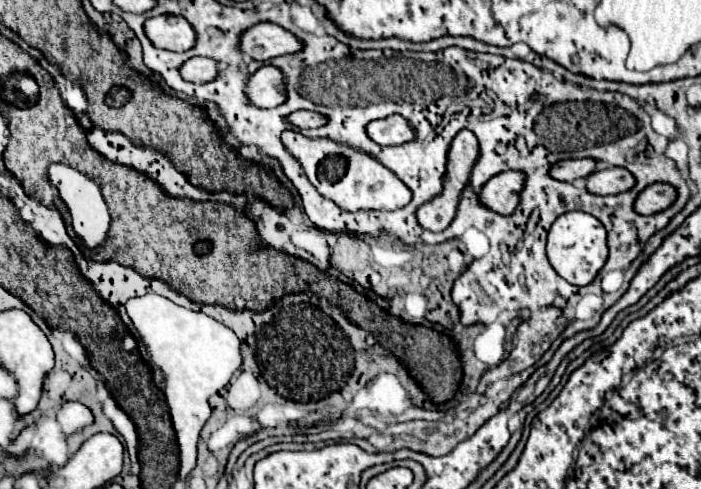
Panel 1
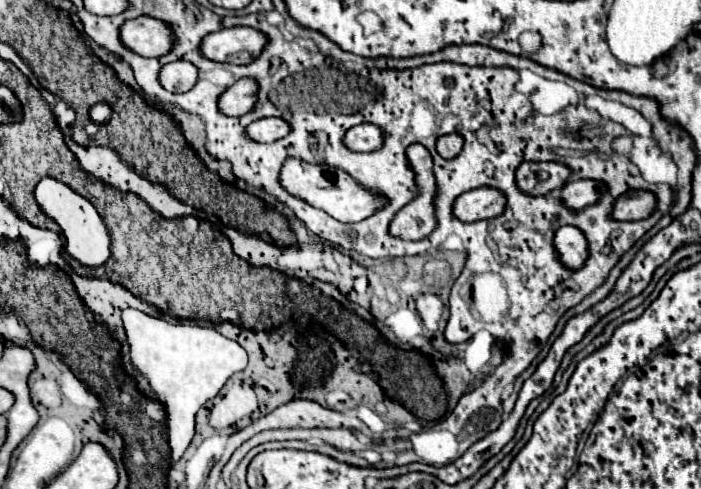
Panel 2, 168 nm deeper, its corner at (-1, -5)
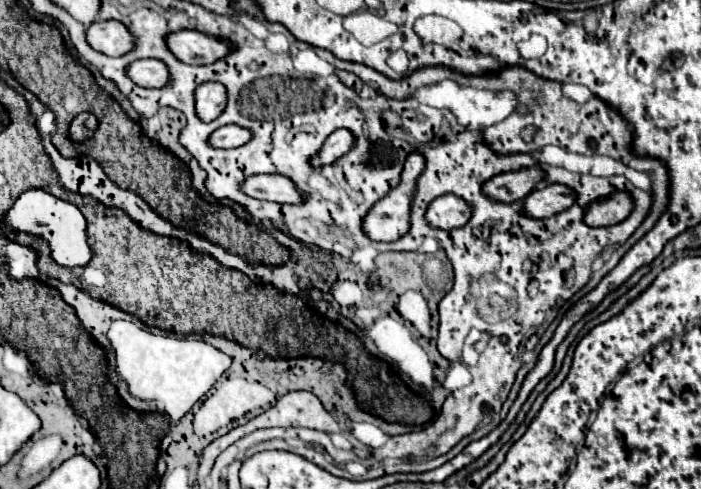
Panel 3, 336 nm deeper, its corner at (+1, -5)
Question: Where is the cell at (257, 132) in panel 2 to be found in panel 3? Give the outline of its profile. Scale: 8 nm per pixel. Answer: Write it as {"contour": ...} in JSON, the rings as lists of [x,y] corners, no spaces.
{"contour":[[[224,125],[220,129],[216,129],[212,133],[210,143],[214,147],[222,147],[222,149],[230,149],[230,147],[240,147],[246,145],[252,139],[252,131],[240,125]]]}

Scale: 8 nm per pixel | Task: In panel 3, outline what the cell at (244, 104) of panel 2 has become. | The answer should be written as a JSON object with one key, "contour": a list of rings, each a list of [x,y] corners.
{"contour":[[[202,83],[196,89],[196,111],[204,121],[214,121],[220,113],[224,113],[226,103],[228,91],[222,83]]]}

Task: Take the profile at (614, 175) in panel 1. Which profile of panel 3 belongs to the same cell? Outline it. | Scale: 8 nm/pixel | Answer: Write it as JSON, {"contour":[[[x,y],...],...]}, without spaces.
{"contour":[[[552,183],[552,185],[540,185],[536,191],[532,191],[522,207],[526,215],[532,215],[536,219],[546,219],[548,215],[556,215],[560,211],[566,211],[576,203],[576,193],[570,187]]]}

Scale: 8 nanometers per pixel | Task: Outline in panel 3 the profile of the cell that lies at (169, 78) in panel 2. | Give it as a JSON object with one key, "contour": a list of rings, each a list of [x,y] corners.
{"contour":[[[140,59],[128,67],[128,75],[140,87],[162,89],[170,83],[170,69],[158,59]]]}

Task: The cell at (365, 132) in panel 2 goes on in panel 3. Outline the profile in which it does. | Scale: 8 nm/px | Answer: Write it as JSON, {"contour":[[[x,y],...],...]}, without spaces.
{"contour":[[[336,129],[336,131],[326,139],[320,155],[316,155],[316,159],[312,159],[312,163],[316,163],[316,167],[334,163],[334,161],[340,159],[342,155],[346,155],[354,145],[356,145],[356,137],[352,135],[352,131],[348,131],[348,129]]]}

